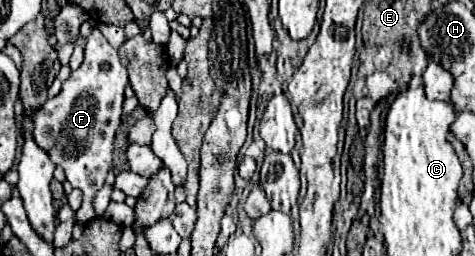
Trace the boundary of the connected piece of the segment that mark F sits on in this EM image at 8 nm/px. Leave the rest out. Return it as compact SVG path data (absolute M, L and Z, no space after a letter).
M93 28L85 40L85 60L63 82L61 94L49 98L45 106L35 114L33 138L41 150L47 150L51 162L61 166L73 188L83 192L83 206L75 214L77 222L89 222L93 214L93 196L105 184L105 176L111 168L113 138L121 124L123 90L129 84L127 70L121 64L117 50L105 40L105 36Z

